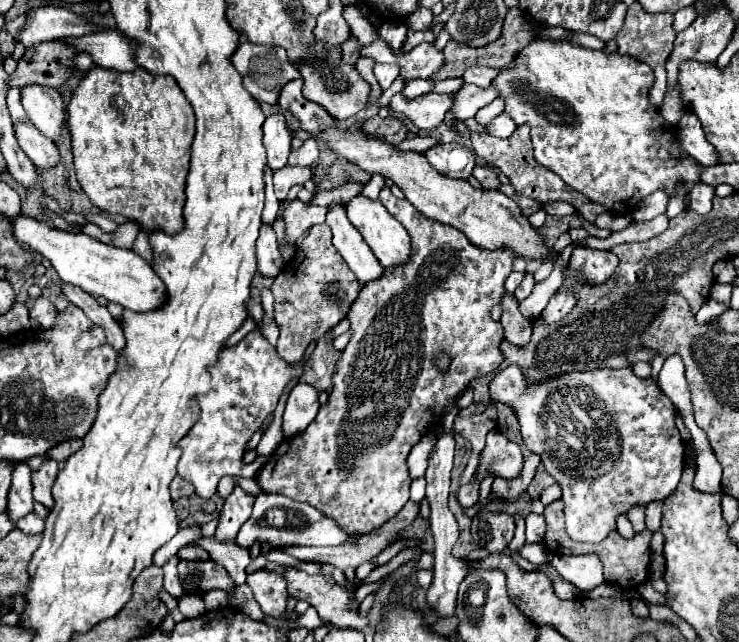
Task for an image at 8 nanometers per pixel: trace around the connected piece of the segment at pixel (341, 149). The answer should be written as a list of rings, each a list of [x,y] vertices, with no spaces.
[[[301,78],[291,80],[279,96],[279,106],[285,110],[291,110],[299,118],[303,130],[311,132],[315,138],[325,138],[329,148],[337,156],[347,158],[349,162],[357,164],[369,174],[377,172],[377,174],[383,174],[385,178],[391,178],[393,184],[397,184],[405,192],[405,198],[419,212],[423,212],[425,216],[433,220],[459,228],[467,236],[467,240],[471,240],[479,248],[513,250],[517,258],[533,258],[533,260],[543,260],[543,262],[551,260],[553,264],[557,264],[561,254],[545,246],[543,236],[529,224],[529,220],[521,214],[521,208],[509,196],[497,190],[477,190],[467,180],[447,178],[439,174],[435,168],[431,168],[427,158],[423,158],[423,154],[419,152],[399,152],[391,144],[383,142],[381,138],[367,136],[361,130],[351,134],[349,130],[335,128],[333,118],[327,114],[327,110],[303,98],[301,86],[303,86]]]

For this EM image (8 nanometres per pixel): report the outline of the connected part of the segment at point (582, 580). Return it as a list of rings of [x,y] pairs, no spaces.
[[[587,554],[587,556],[555,556],[551,560],[551,564],[557,568],[557,572],[567,582],[571,582],[573,586],[577,586],[583,592],[593,590],[595,586],[605,582],[601,562],[593,554]]]

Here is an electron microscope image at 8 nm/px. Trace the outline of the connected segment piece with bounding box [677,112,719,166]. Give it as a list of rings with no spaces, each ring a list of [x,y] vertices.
[[[685,112],[685,116],[677,124],[677,136],[681,140],[683,150],[689,152],[699,164],[713,166],[713,164],[719,162],[717,150],[705,140],[705,134],[701,130],[701,122],[695,114]]]

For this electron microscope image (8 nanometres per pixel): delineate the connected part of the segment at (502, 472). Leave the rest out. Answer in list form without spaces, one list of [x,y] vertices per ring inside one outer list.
[[[491,430],[487,434],[487,444],[481,452],[481,464],[475,474],[475,480],[483,482],[487,476],[513,480],[523,470],[523,454],[521,448],[507,440],[501,432]]]

